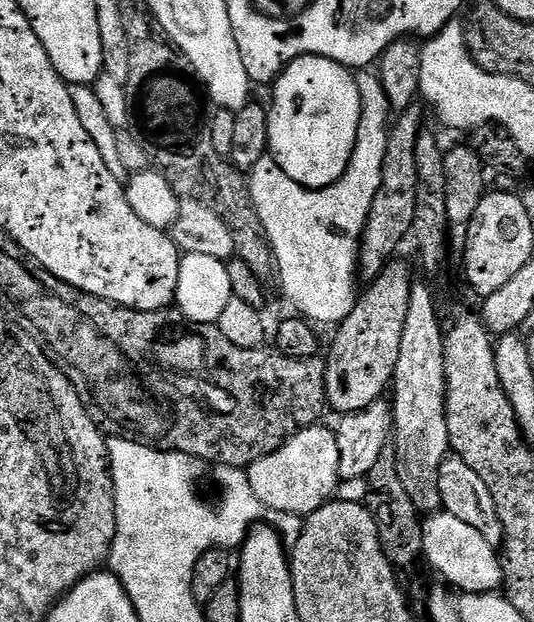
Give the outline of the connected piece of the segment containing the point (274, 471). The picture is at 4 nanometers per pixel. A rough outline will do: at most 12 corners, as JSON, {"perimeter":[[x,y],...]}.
{"perimeter":[[317,423],[249,465],[272,513],[337,496],[338,439]]}

